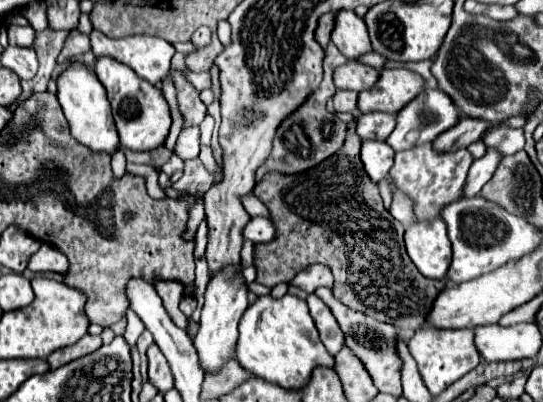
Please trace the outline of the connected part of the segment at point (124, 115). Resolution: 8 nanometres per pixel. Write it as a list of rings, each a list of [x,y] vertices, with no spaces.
[[[106,55],[96,57],[94,73],[108,91],[108,101],[112,105],[112,115],[116,121],[116,129],[120,133],[122,147],[128,147],[134,151],[150,151],[164,145],[172,119],[170,119],[170,109],[162,91],[158,91],[152,83],[138,77],[130,67]]]

